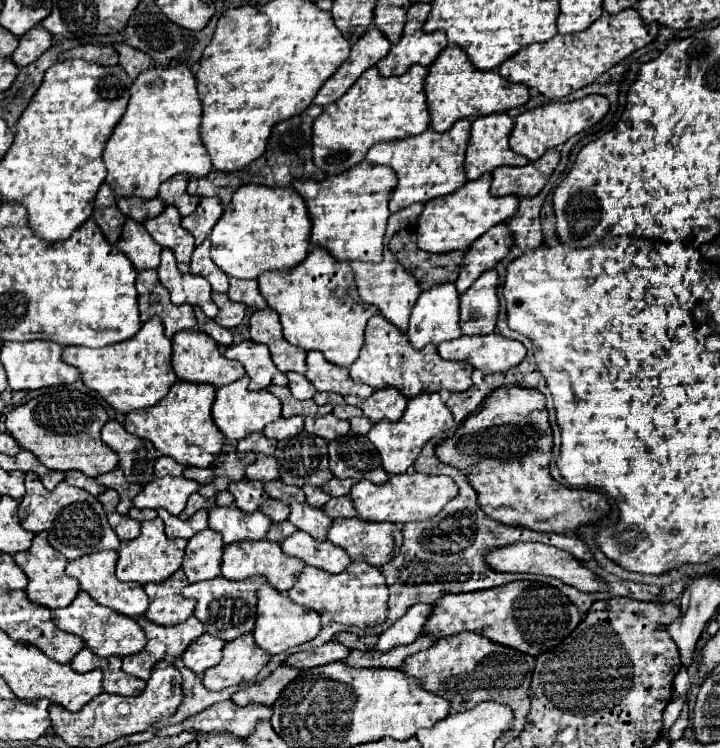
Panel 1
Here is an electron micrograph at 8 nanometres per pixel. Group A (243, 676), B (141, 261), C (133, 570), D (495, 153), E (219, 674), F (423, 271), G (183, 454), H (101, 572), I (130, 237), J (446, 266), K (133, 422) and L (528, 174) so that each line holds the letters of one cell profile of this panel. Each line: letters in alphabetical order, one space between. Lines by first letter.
A E
B I
C
D
F J
G K
H
L

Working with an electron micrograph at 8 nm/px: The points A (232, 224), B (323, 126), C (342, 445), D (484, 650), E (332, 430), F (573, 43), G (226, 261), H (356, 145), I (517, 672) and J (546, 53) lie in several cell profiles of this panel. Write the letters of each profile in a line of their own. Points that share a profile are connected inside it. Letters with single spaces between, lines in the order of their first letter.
A G
B H
C
D I
E
F J

